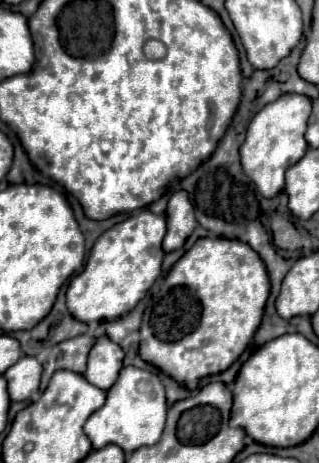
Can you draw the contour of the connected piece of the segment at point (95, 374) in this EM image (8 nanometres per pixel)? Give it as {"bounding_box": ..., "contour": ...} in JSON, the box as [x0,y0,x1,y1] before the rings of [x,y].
{"bounding_box":[85,336,123,390],"contour":[[[107,336],[97,338],[95,346],[89,352],[89,360],[87,360],[87,370],[85,370],[85,378],[101,388],[101,390],[109,390],[115,380],[117,374],[123,366],[123,350],[119,344],[111,342]]]}

